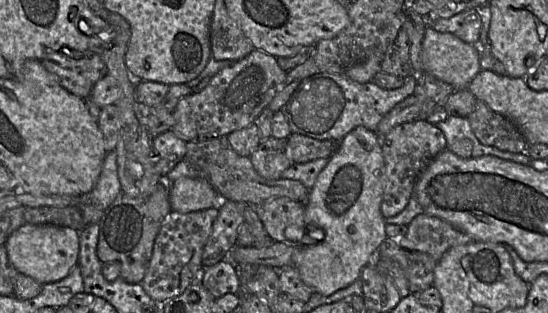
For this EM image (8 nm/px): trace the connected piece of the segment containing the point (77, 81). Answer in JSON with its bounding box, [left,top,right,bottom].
[41,60,102,100]

